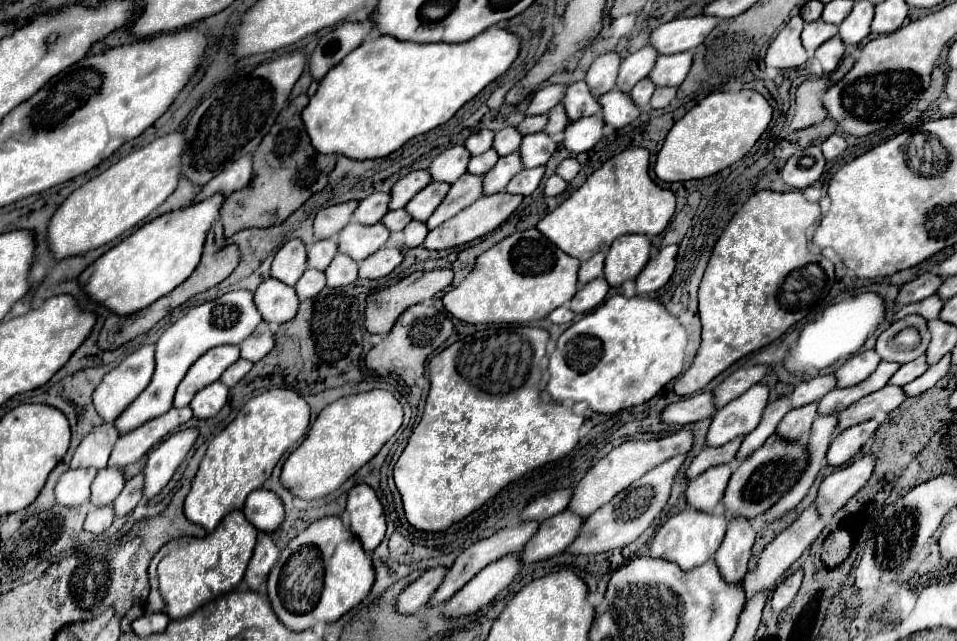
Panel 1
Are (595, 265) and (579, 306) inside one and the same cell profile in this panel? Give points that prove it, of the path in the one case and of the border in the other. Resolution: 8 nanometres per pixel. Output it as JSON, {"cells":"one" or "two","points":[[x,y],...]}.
{"cells":"two","points":[[579,288],[586,286],[589,282],[595,281],[595,278],[600,278],[603,276]]}

